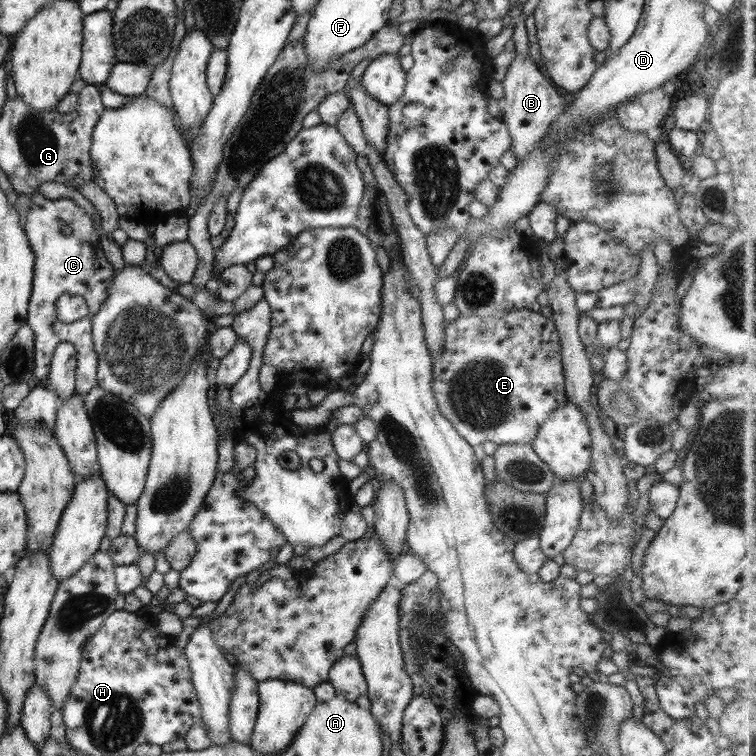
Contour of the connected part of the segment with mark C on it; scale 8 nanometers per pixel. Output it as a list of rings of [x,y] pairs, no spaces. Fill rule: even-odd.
[[[36,192],[30,196],[30,207],[24,211],[26,234],[29,248],[34,254],[33,276],[31,294],[28,302],[26,324],[34,337],[34,356],[33,356],[33,377],[34,382],[43,382],[50,370],[50,363],[54,349],[60,343],[69,343],[75,348],[76,372],[74,376],[74,392],[77,394],[87,394],[96,385],[97,353],[93,350],[91,339],[91,317],[99,311],[103,300],[107,299],[107,287],[114,275],[114,269],[105,259],[103,250],[100,248],[99,235],[95,233],[91,218],[87,216],[71,199],[46,199],[41,193]],[[69,224],[72,231],[69,235],[62,235],[59,229],[61,226]],[[67,293],[71,296],[79,296],[85,300],[85,305],[89,315],[79,318],[71,324],[65,324],[57,320],[55,314],[55,300],[59,296]]]

